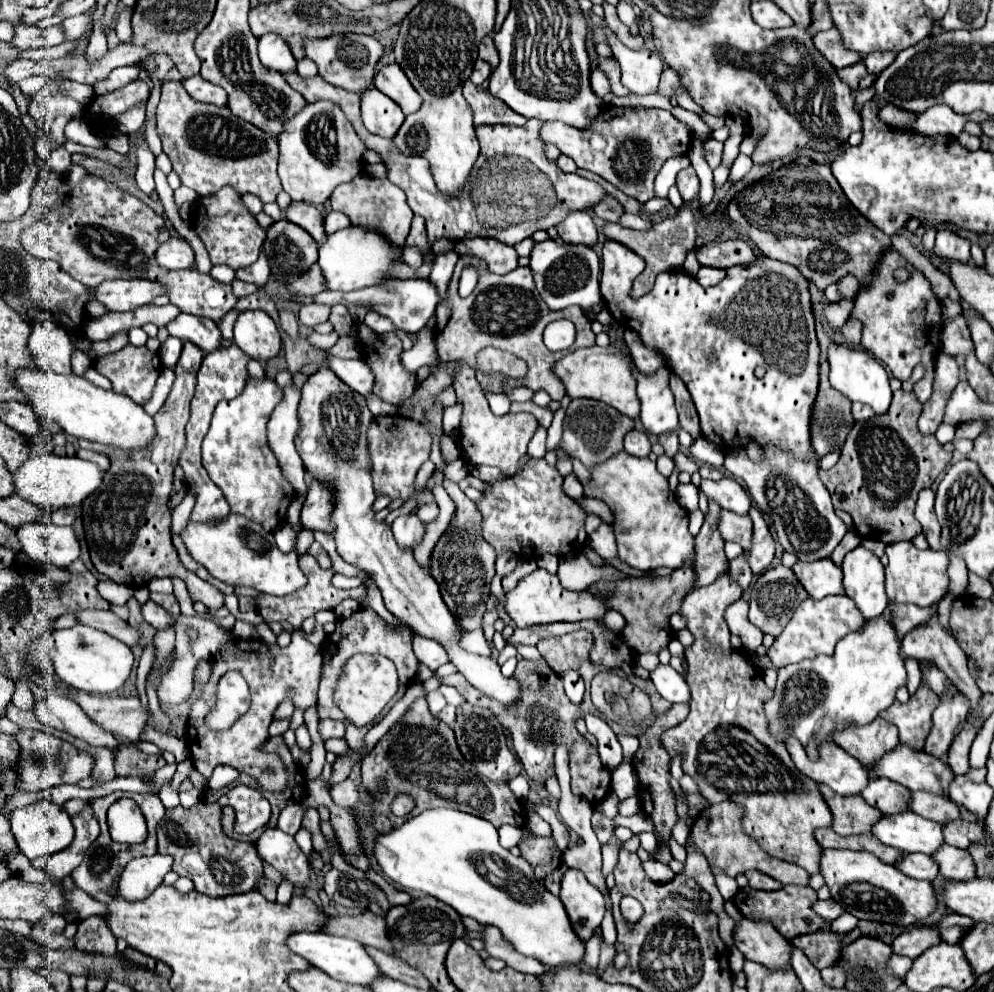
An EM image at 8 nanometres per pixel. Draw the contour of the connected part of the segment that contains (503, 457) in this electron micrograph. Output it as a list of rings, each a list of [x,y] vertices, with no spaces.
[[[440,358],[436,360],[436,364],[448,372],[452,372],[452,384],[456,388],[458,402],[464,408],[462,422],[460,422],[460,434],[462,434],[462,454],[464,454],[466,462],[470,466],[476,466],[476,464],[498,466],[506,476],[514,476],[518,462],[526,454],[528,442],[532,440],[532,436],[538,428],[538,420],[530,412],[494,416],[492,410],[488,408],[488,400],[476,380],[476,370],[470,364],[466,364],[464,360],[444,362]]]

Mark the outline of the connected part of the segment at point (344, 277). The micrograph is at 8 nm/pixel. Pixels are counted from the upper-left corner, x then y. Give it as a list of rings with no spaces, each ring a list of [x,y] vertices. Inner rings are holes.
[[[350,226],[350,230],[338,230],[336,234],[328,236],[324,244],[320,244],[318,264],[326,290],[350,292],[384,282],[384,274],[394,260],[402,260],[402,254],[396,254],[396,258],[392,258],[392,250],[388,250],[388,242],[384,242],[380,234],[360,230],[360,226]]]

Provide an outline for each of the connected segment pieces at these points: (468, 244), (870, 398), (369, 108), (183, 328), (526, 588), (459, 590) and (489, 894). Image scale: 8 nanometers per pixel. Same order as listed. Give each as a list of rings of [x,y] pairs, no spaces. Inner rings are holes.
[[[464,238],[458,240],[454,250],[458,254],[474,254],[488,262],[488,268],[496,274],[508,274],[518,266],[518,252],[514,246],[504,244],[496,238]]]
[[[832,344],[828,350],[828,362],[830,362],[830,384],[840,394],[844,394],[850,402],[860,402],[860,404],[870,406],[874,410],[874,414],[886,414],[888,412],[888,408],[892,404],[890,380],[888,380],[886,370],[874,360],[872,354]]]
[[[374,86],[362,92],[360,98],[362,98],[362,120],[366,130],[382,138],[392,138],[404,122],[402,110]]]
[[[182,312],[166,328],[168,328],[170,336],[178,336],[180,340],[190,340],[196,346],[200,346],[206,354],[222,348],[222,344],[220,344],[222,334],[220,334],[218,326],[208,318]]]
[[[536,568],[528,576],[524,576],[518,586],[510,592],[506,592],[506,614],[516,622],[518,628],[534,626],[534,624],[552,624],[552,622],[576,622],[584,618],[600,618],[608,608],[604,606],[600,596],[592,596],[590,592],[572,592],[562,588],[558,576],[548,574],[542,568]]]
[[[444,480],[444,488],[448,496],[452,496],[452,500],[456,502],[456,514],[432,550],[430,572],[440,586],[444,602],[448,602],[448,608],[452,608],[452,612],[458,614],[460,622],[466,622],[466,628],[481,627],[486,612],[486,601],[490,596],[490,582],[492,576],[496,574],[494,572],[496,550],[482,536],[482,528],[480,528],[482,518],[476,504],[458,488],[456,482]]]
[[[452,808],[424,810],[422,814],[404,822],[400,828],[394,828],[390,834],[382,834],[374,846],[374,856],[384,874],[398,886],[402,886],[404,890],[430,894],[452,906],[462,916],[470,916],[480,924],[488,922],[500,928],[504,940],[510,942],[520,954],[536,958],[550,968],[558,968],[562,964],[580,964],[584,956],[584,944],[580,942],[580,938],[576,938],[560,898],[548,892],[544,882],[534,878],[532,866],[528,866],[522,856],[514,856],[510,854],[510,850],[500,846],[498,830],[488,820]],[[488,862],[498,864],[498,886],[488,880]]]

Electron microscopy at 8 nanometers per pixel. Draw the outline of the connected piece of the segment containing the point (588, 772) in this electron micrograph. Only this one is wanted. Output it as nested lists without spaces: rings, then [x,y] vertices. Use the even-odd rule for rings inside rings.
[[[520,660],[518,666],[516,666],[514,676],[520,678],[520,682],[524,682],[524,690],[528,690],[528,698],[524,698],[524,706],[520,706],[520,714],[516,714],[516,718],[512,718],[512,714],[504,714],[504,706],[496,706],[496,702],[490,702],[488,698],[484,698],[460,674],[446,676],[446,678],[440,678],[440,680],[442,680],[442,684],[452,684],[454,688],[458,688],[470,704],[492,708],[492,712],[500,718],[500,722],[504,726],[508,726],[508,730],[512,732],[514,750],[516,750],[526,774],[532,780],[542,782],[544,776],[554,770],[552,746],[564,742],[568,746],[568,752],[570,752],[572,792],[576,796],[584,796],[584,798],[590,796],[590,800],[592,800],[592,794],[588,794],[592,790],[592,770],[606,770],[606,768],[598,758],[598,750],[594,746],[590,746],[588,740],[584,740],[584,736],[576,730],[576,724],[574,724],[576,718],[580,718],[586,712],[586,706],[576,706],[566,698],[562,682],[560,682],[560,676],[546,662]]]

